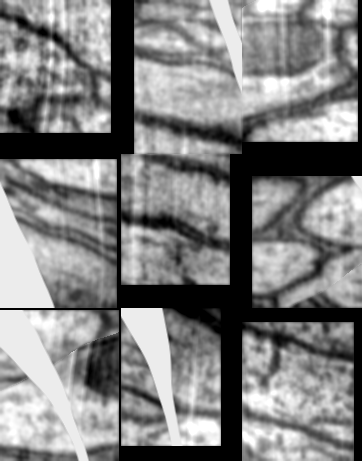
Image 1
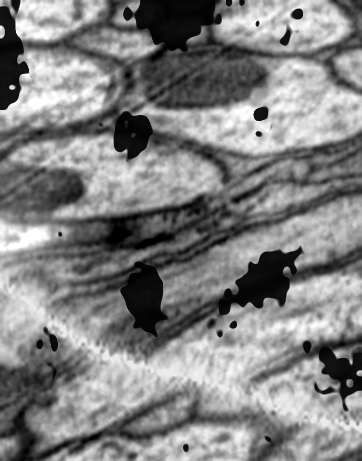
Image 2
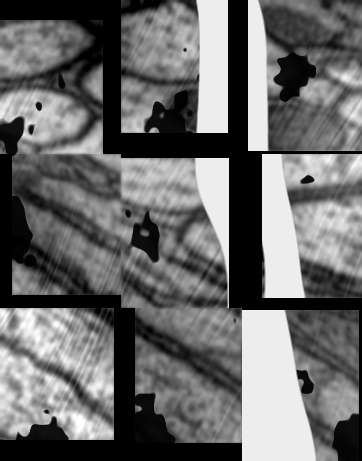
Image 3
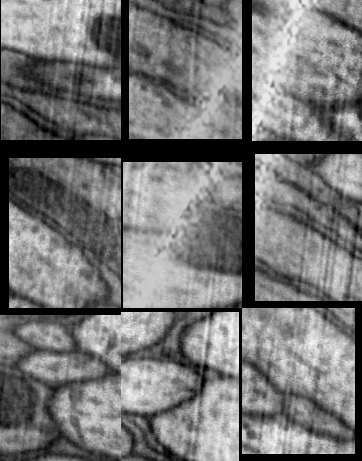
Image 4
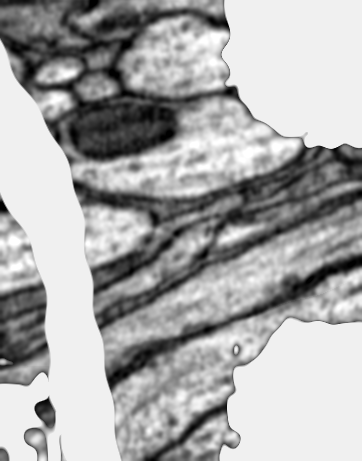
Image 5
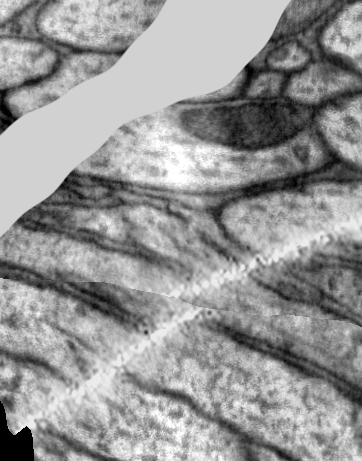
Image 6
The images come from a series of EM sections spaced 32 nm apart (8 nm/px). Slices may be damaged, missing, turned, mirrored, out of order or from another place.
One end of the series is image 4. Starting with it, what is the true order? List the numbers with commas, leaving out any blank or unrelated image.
4, 2, 1, 5, 6, 3

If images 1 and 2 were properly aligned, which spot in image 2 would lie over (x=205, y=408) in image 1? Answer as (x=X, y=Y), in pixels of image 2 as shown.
(x=91, y=434)

